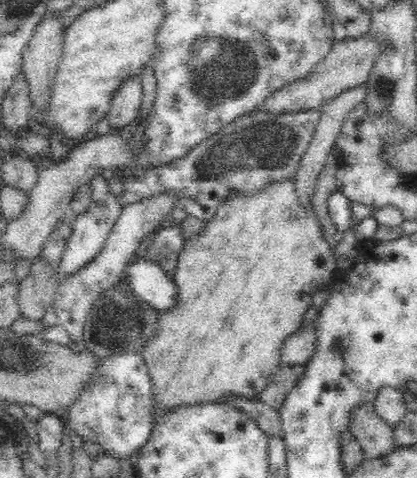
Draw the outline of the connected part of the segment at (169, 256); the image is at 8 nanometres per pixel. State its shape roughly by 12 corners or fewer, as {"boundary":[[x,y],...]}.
{"boundary":[[180,223],[154,231],[144,259],[160,263],[172,279],[186,237]]}

